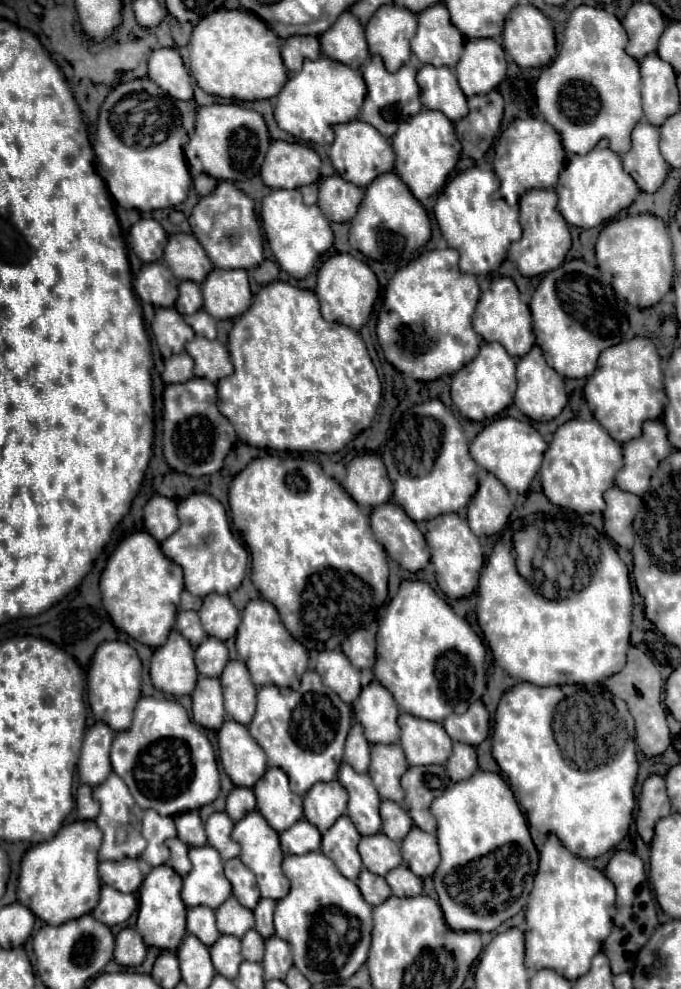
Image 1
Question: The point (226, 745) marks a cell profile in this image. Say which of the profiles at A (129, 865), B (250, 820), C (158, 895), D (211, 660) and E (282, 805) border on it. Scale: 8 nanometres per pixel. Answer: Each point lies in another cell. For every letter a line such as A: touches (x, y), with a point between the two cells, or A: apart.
A: apart
B: apart
C: apart
D: apart
E: touches (260, 778)

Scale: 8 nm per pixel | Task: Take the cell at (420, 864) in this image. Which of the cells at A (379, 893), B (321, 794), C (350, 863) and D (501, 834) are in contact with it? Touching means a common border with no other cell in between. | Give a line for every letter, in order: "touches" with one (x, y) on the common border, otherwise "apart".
A: apart
B: apart
C: apart
D: touches (439, 853)

